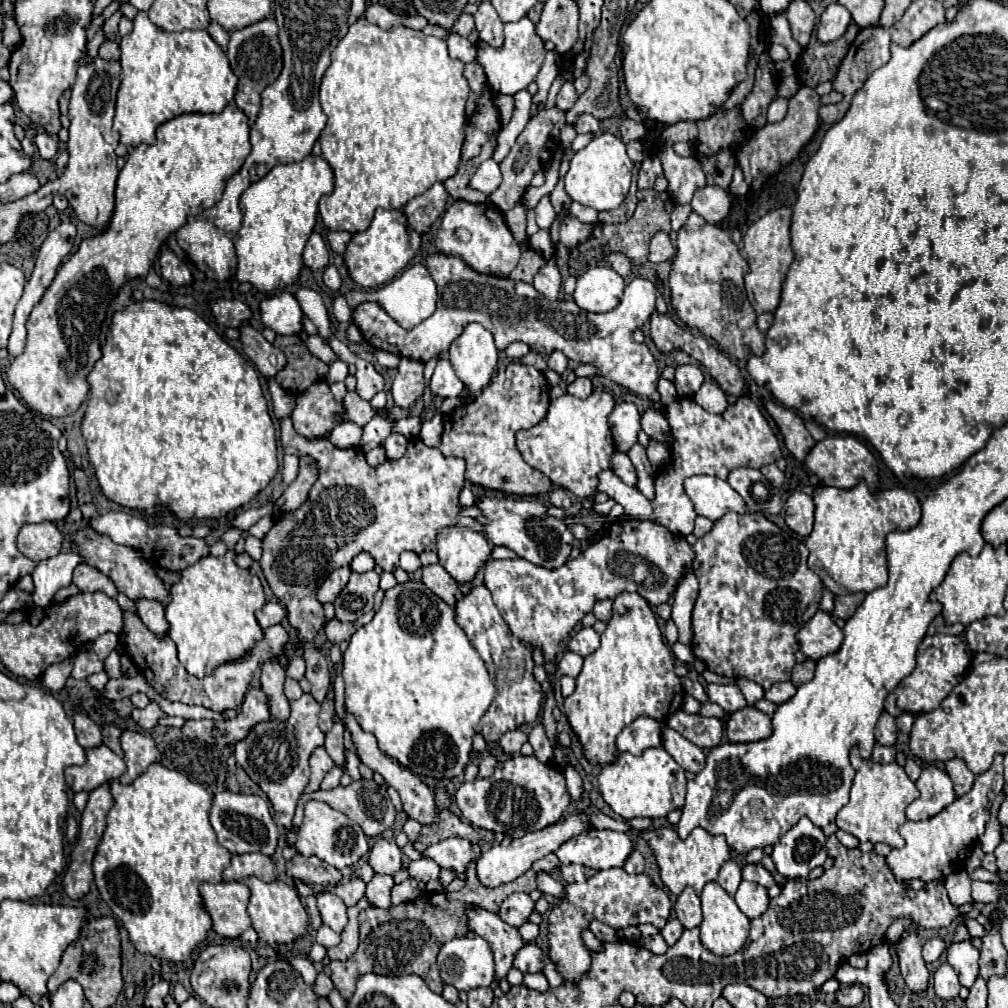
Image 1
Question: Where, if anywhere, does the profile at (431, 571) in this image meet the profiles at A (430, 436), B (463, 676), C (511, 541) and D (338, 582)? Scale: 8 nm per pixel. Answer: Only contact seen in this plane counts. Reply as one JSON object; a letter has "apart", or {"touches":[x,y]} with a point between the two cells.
{"A":"apart","B":{"touches":[435,594]},"C":"apart","D":"apart"}

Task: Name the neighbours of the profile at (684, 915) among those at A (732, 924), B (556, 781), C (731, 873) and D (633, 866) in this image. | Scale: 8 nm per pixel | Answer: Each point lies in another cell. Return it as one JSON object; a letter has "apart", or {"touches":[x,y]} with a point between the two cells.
{"A":{"touches":[701,910]},"B":"apart","C":"apart","D":"apart"}

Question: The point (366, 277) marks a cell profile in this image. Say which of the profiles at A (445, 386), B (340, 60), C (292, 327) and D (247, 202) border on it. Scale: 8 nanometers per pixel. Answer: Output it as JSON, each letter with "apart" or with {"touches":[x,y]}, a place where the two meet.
{"A":"apart","B":{"touches":[373,216]},"C":"apart","D":"apart"}

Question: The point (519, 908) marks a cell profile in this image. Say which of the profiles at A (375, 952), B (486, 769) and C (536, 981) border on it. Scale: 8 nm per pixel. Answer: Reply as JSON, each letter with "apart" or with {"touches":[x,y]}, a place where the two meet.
{"A":{"touches":[508,897]},"B":"apart","C":"apart"}

